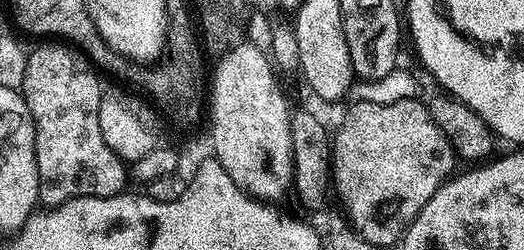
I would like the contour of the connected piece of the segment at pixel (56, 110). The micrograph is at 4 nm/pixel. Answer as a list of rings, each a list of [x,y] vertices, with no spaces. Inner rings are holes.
[[[40,42],[36,49],[28,52],[28,61],[26,62],[26,78],[24,79],[24,87],[22,95],[26,106],[32,115],[32,121],[36,127],[34,134],[34,142],[36,143],[36,161],[38,162],[38,174],[40,175],[40,200],[45,205],[55,206],[64,204],[65,201],[72,199],[73,196],[118,196],[125,191],[124,183],[128,184],[129,169],[126,167],[125,161],[121,160],[118,154],[114,154],[114,150],[110,150],[110,146],[106,146],[106,138],[102,138],[102,130],[98,127],[98,106],[102,99],[102,91],[100,92],[100,80],[97,69],[89,63],[87,57],[81,54],[77,49],[69,46],[64,42]]]

